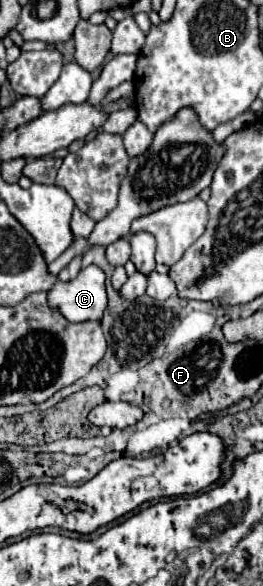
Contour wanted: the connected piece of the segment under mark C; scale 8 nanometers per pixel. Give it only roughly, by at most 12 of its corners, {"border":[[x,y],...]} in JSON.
{"border":[[89,265],[57,281],[49,305],[71,323],[99,321],[107,309],[103,269]]}

